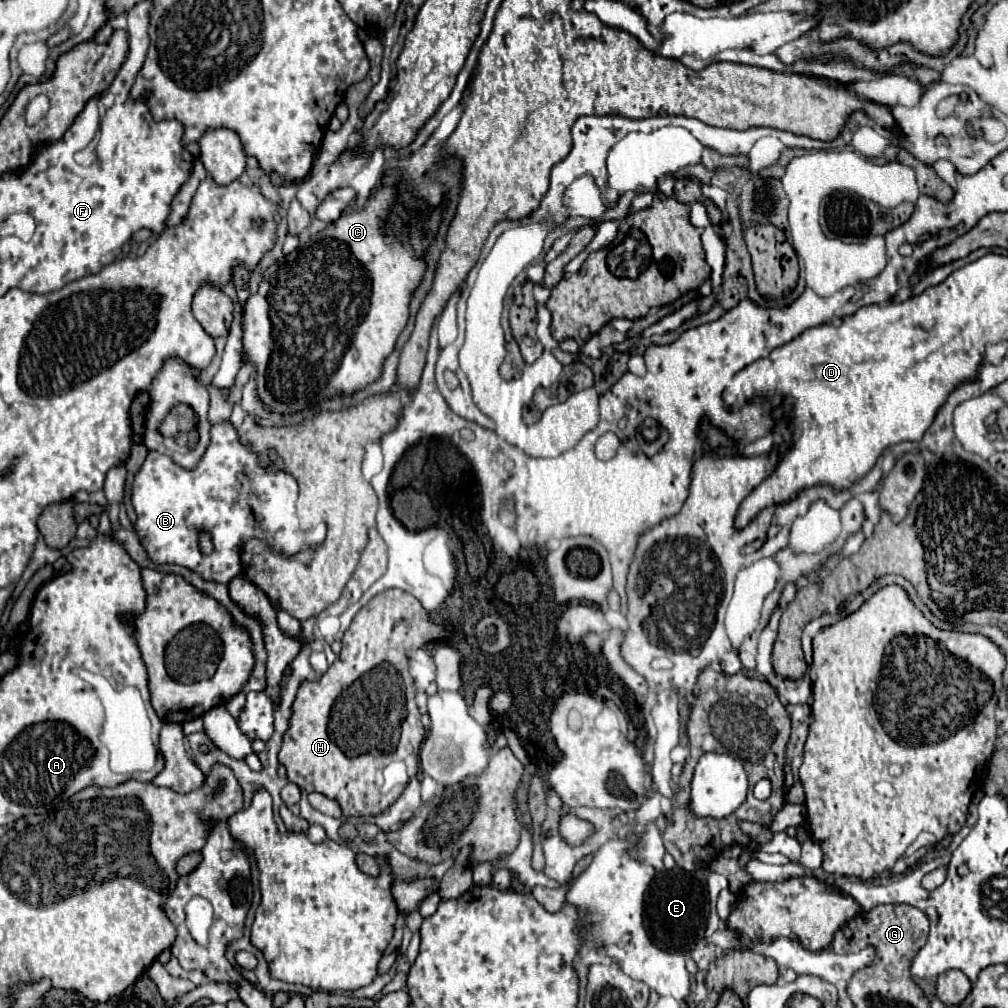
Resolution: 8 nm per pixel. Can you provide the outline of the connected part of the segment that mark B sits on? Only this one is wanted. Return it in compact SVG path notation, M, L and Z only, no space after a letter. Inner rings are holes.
M228 422L216 424L210 430L210 446L194 470L184 470L176 466L168 456L158 452L148 452L144 464L134 476L132 484L132 506L136 510L136 532L142 536L146 550L154 562L182 564L198 570L206 580L230 582L240 574L240 550L248 538L266 538L274 550L284 554L294 554L306 546L318 546L324 538L308 538L298 528L296 500L298 486L290 474L282 472L282 462L272 454L272 466L260 468L256 454L248 452L236 436L236 428ZM206 528L212 534L214 552L202 556L198 550L198 530Z

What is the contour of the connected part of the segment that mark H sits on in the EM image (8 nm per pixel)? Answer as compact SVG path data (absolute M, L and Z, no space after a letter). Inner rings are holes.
M386 590L360 608L342 638L342 652L338 654L340 658L324 672L320 680L304 680L296 692L288 730L278 752L278 758L286 766L288 780L292 784L296 784L300 790L320 792L328 798L334 798L340 804L344 816L380 814L402 794L406 786L386 788L382 784L382 774L384 768L392 762L404 764L408 778L416 776L418 772L418 750L426 736L426 730L422 726L420 710L414 700L416 686L408 674L406 652L410 638L414 638L414 646L424 646L428 642L428 632L436 632L436 638L448 638L448 628L430 622L422 604L404 590ZM374 690L380 694L376 702L372 702Z

